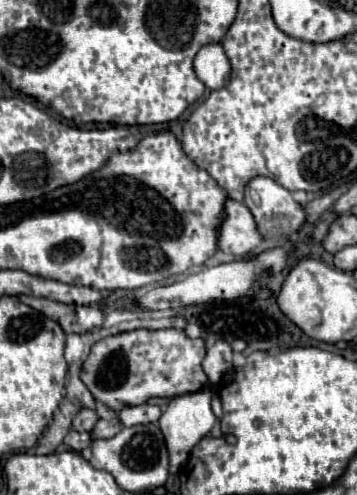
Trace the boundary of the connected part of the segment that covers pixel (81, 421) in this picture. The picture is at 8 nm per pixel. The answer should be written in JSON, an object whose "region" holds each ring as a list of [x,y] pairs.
{"region":[[[81,408],[77,412],[77,416],[73,418],[73,430],[77,430],[77,432],[91,432],[97,420],[99,420],[97,412],[87,410],[87,408]]]}

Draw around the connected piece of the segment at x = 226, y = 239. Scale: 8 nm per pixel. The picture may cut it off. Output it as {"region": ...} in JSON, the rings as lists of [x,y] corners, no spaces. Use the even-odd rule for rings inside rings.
{"region":[[[227,200],[225,220],[219,230],[219,250],[235,256],[243,256],[255,250],[263,242],[261,232],[257,230],[255,218],[249,208],[241,202]]]}

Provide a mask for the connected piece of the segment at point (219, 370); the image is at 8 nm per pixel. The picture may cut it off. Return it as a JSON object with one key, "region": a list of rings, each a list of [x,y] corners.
{"region":[[[225,340],[215,342],[207,350],[207,356],[203,360],[203,370],[209,376],[209,382],[215,386],[221,384],[223,378],[231,372],[231,368],[233,368],[233,350],[231,350],[229,342],[225,342]]]}

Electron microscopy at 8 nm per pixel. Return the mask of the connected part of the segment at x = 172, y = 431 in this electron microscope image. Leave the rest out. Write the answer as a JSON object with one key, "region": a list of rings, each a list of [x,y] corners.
{"region":[[[207,386],[207,388],[201,388],[199,392],[177,396],[169,402],[167,410],[163,412],[159,424],[161,424],[161,432],[165,436],[165,444],[167,444],[167,450],[169,450],[169,468],[171,468],[171,472],[179,470],[187,462],[191,448],[211,432],[211,428],[217,420],[213,410],[211,410],[211,400],[213,400],[215,394],[217,394],[217,390]]]}

